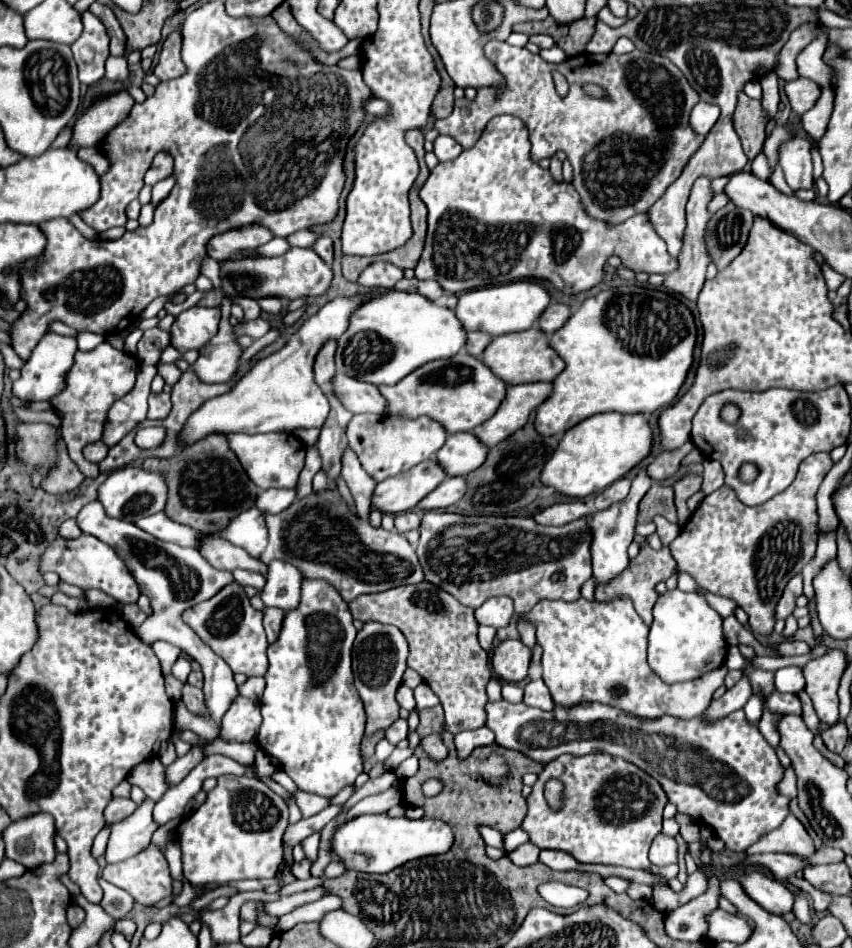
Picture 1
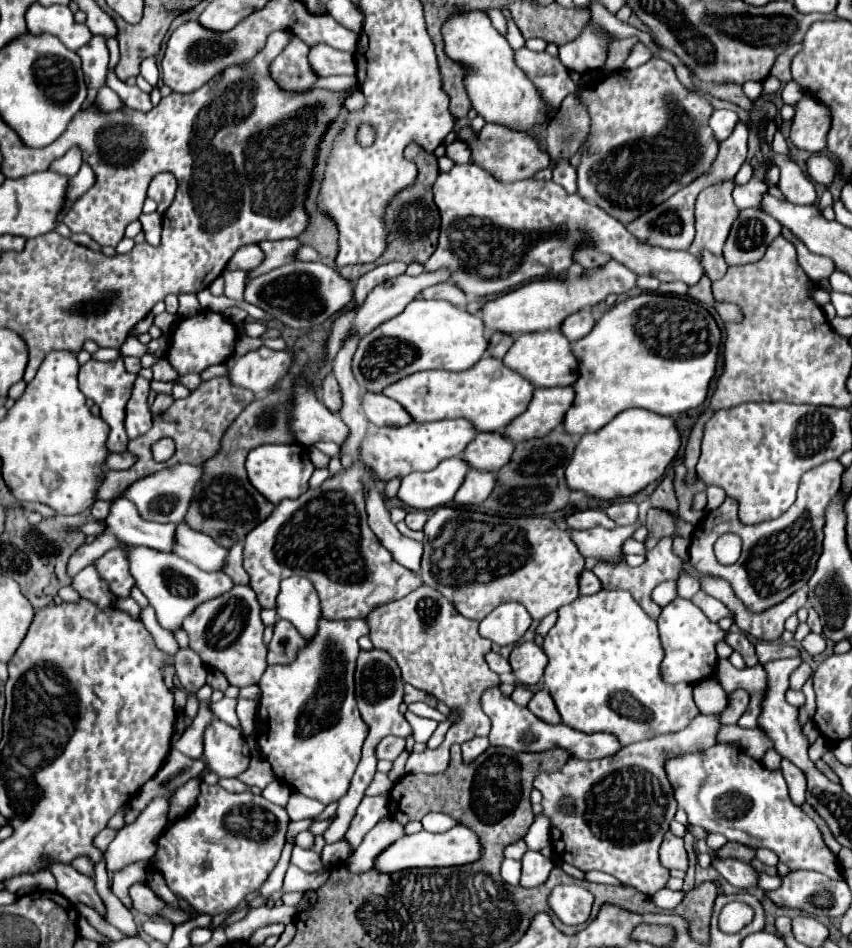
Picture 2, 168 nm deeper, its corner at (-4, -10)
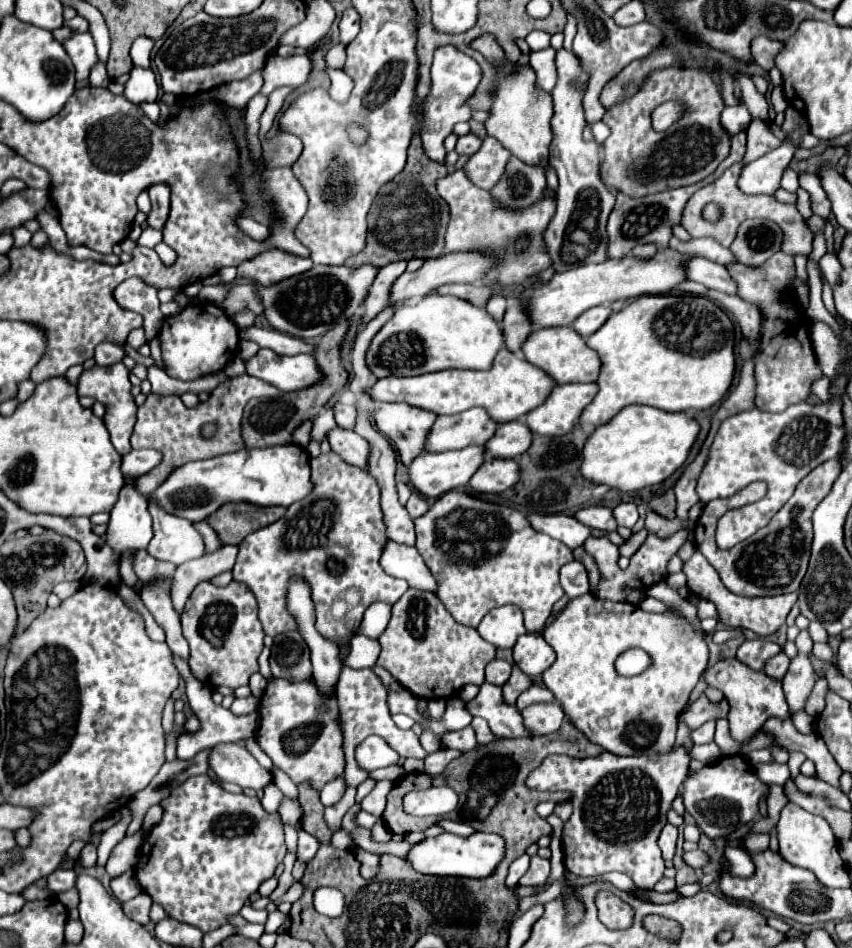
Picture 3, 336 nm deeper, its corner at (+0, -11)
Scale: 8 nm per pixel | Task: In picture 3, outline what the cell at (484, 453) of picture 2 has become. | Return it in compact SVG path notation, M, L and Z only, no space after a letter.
M501 423L491 443L487 441L487 455L491 457L519 457L533 443L533 433L525 423Z

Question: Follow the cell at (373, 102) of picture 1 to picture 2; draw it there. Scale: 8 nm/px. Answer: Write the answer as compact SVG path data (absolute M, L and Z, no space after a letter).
M355 90L355 92L347 98L347 110L349 110L349 112L359 112L359 110L363 110L365 106L367 106L365 96L363 96L359 90Z

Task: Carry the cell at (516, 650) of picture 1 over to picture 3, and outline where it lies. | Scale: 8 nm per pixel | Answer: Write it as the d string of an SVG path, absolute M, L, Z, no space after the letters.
M525 633L517 639L517 645L513 647L513 659L521 671L537 677L555 661L555 651L541 635Z

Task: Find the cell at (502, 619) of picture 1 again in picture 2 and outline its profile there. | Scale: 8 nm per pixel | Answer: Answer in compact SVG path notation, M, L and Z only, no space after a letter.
M505 602L479 622L479 634L499 646L507 646L515 644L527 632L531 622L531 616L521 604Z

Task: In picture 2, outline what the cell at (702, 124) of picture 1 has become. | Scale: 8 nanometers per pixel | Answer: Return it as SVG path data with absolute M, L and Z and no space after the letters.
M715 110L711 114L711 118L709 118L709 126L711 126L715 138L721 142L721 140L725 140L733 132L737 120L739 120L737 114L731 112L731 110Z

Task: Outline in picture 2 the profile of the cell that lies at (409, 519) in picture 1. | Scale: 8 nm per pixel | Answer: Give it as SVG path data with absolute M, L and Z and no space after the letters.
M407 512L407 518L405 518L405 524L411 528L411 530L423 530L427 522L427 512Z

